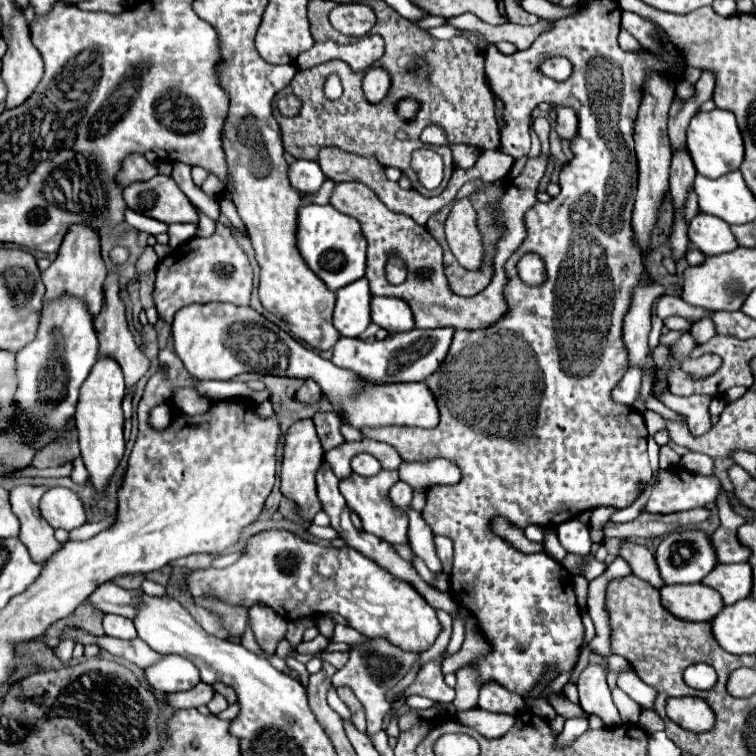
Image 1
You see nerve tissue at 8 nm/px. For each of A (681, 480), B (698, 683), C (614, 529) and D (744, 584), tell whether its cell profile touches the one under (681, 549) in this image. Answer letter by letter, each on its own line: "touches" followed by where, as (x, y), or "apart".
A: apart
B: apart
C: touches (678, 529)
D: touches (709, 572)

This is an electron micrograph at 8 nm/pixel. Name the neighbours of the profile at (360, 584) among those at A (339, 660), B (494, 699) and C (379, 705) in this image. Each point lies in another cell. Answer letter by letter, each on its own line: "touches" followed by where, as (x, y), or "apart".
A: apart
B: apart
C: touches (395, 644)

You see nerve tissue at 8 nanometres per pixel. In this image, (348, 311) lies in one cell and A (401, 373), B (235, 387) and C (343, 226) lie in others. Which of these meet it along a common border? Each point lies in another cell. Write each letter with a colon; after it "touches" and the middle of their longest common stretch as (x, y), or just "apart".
A: touches (350, 337)
B: apart
C: touches (351, 283)

